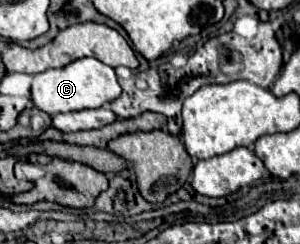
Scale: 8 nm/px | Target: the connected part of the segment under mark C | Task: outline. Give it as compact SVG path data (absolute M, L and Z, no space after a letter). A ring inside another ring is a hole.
M83 57L67 67L61 69L47 69L33 77L31 85L31 99L35 107L41 111L55 115L55 113L69 113L69 111L81 111L81 109L97 109L121 95L121 87L117 83L115 71L109 65L103 65L95 57Z

